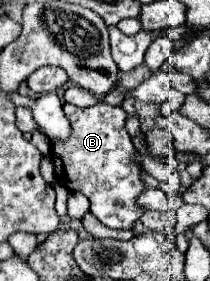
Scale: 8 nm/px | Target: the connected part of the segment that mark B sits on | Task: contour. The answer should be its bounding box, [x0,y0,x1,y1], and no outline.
[50,104,146,230]

